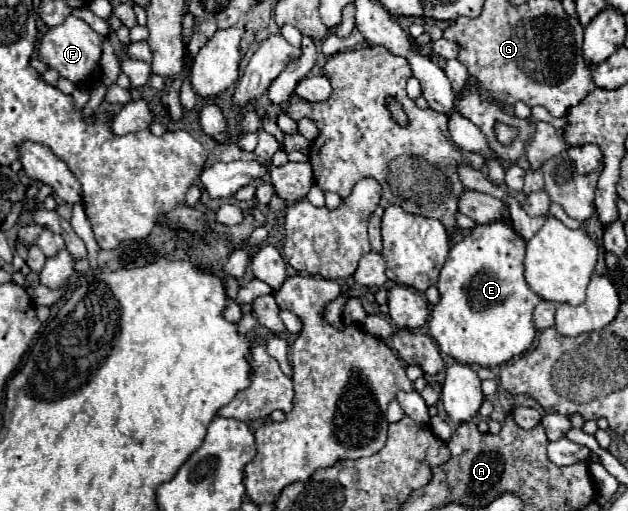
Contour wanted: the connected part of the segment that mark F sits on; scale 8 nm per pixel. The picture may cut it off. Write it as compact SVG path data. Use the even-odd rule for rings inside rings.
M68 16L60 26L48 28L42 34L40 44L38 44L38 58L44 64L48 64L48 68L54 68L60 74L60 78L70 80L76 86L90 84L96 80L94 72L98 70L100 54L102 54L100 34L96 34L84 20L80 20L76 16Z

